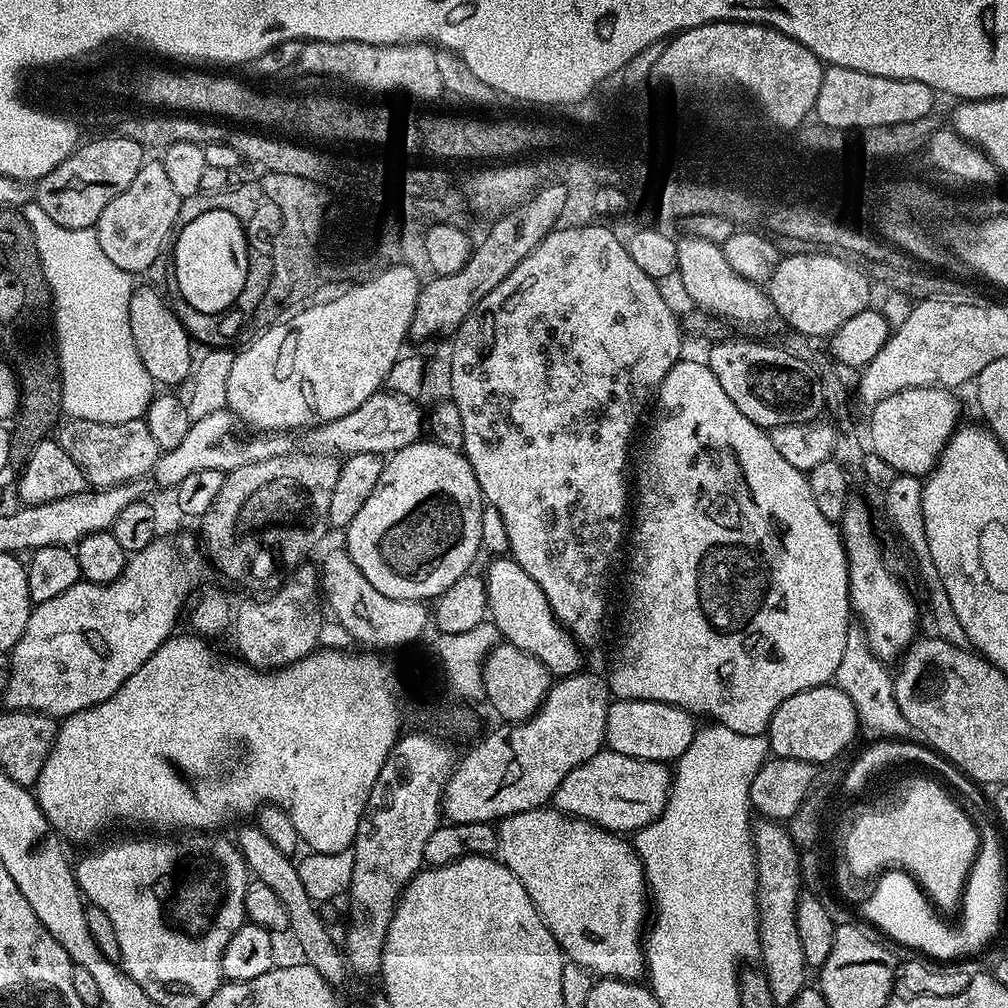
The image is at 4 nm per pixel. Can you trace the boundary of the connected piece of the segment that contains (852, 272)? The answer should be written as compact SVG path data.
M824 251L785 255L766 285L776 316L804 336L831 336L854 314L869 307L868 280L857 268L855 263L847 264Z

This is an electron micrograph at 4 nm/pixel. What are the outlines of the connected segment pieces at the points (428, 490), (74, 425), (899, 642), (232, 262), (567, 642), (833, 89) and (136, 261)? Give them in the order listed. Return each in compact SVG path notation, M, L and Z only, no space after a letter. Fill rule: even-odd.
M435 442L424 443L411 444L387 457L378 486L374 486L370 498L366 498L366 502L362 502L362 510L358 510L358 514L354 514L354 522L350 522L346 529L348 553L350 558L354 560L354 566L358 566L358 570L366 576L366 582L370 582L370 586L374 586L374 590L378 590L378 594L386 594L386 598L409 602L417 602L416 600L435 601L437 596L442 595L446 590L450 590L450 586L454 586L454 582L458 582L458 578L469 575L471 568L468 567L475 562L476 555L482 552L480 542L482 538L482 510L486 501L484 495L480 492L478 478L474 476L474 470L470 466L470 462L464 457L463 451L447 448L444 444Z
M68 418L59 425L54 439L62 446L67 456L74 458L74 462L82 470L85 481L96 490L147 477L162 451L158 442L154 442L154 434L150 434L143 419L103 424Z
M849 499L844 517L838 521L844 542L844 553L848 556L848 577L850 578L850 602L855 619L863 629L869 648L880 661L896 662L904 655L912 641L917 639L916 627L920 624L920 608L912 592L896 577L888 565L880 540L872 529L872 516L862 501Z
M208 210L189 225L181 227L175 233L174 245L174 284L180 291L181 301L189 304L195 312L200 312L205 318L212 318L215 312L227 313L235 304L238 294L246 291L244 283L248 280L248 233L245 225L230 210Z
M500 554L492 558L483 577L488 588L488 616L507 643L538 658L538 662L542 662L553 677L574 676L581 671L581 645L560 623L554 610L550 610L550 602L546 602L546 594L542 594L538 582L534 582L534 578L530 578L530 574L526 574L526 570L522 570L511 555Z
M842 66L825 67L822 90L818 90L818 102L814 116L830 128L860 128L867 130L892 123L913 122L934 112L937 93L930 86L913 80L882 78L878 74L862 74L862 70L850 70Z
M159 159L145 162L138 174L134 174L134 182L130 182L122 194L110 198L106 210L98 214L94 231L106 258L110 258L118 270L144 274L158 253L165 251L164 243L167 240L169 243L177 231L180 199L163 163Z

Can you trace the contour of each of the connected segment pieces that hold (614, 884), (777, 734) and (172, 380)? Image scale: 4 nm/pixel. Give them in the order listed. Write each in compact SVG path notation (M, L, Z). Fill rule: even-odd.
M551 806L506 816L496 828L496 852L500 863L522 882L565 957L593 977L636 982L646 972L642 937L650 916L650 893L640 855L624 840L627 839L623 835L558 812Z
M829 682L802 690L794 698L786 698L768 723L768 747L773 757L794 758L807 764L823 766L840 756L852 744L856 732L861 731L859 714L854 702L835 683Z
M137 287L130 298L130 334L134 334L134 346L138 346L138 358L142 358L142 366L146 366L146 374L157 385L180 384L193 375L194 356L192 358L193 341L183 328L177 316L177 309L172 309L155 287Z

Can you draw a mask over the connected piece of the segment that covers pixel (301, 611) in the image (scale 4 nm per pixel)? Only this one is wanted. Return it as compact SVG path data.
M305 562L296 569L295 572L291 573L290 578L285 579L284 583L279 588L275 589L265 600L252 600L249 604L244 604L240 609L235 609L234 612L234 628L236 624L236 648L241 652L239 655L242 657L243 663L249 664L252 668L259 668L261 670L275 670L278 668L284 668L288 664L298 662L302 658L306 658L311 652L317 651L318 645L320 644L320 627L326 623L325 617L320 617L320 608L322 612L322 593L318 587L318 572L315 567L311 568L311 563Z

